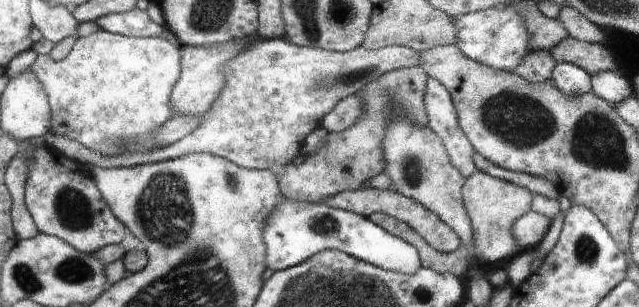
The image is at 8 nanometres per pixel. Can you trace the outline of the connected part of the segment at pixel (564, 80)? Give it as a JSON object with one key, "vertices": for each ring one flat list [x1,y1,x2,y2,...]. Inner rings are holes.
{"vertices":[[557,62,552,71,551,83,561,93,575,98,592,91,591,76,569,62]]}

